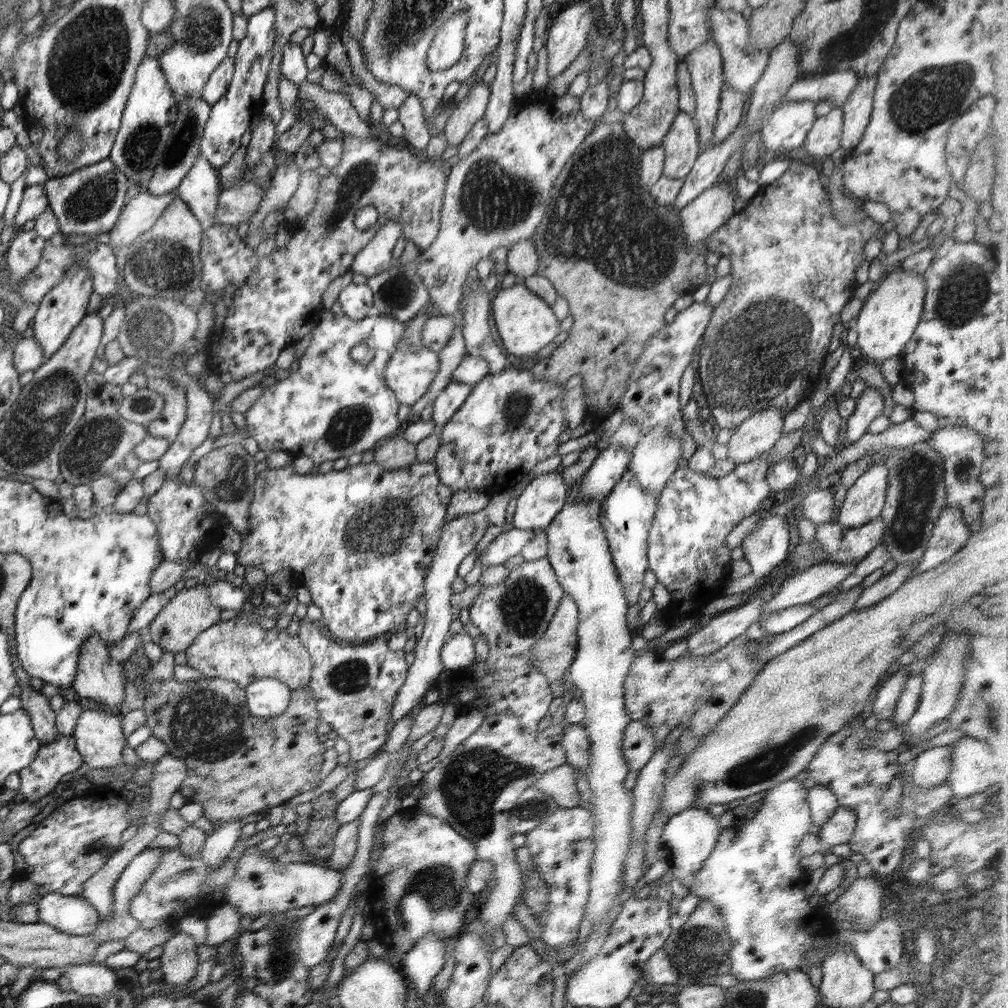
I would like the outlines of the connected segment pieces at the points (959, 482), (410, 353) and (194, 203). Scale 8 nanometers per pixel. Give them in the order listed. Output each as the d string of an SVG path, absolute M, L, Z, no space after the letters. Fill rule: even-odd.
M940 427L926 442L933 452L938 452L942 456L947 506L958 507L963 512L966 524L972 532L979 531L983 526L981 510L987 488L979 481L979 474L981 464L989 453L989 449L976 433L968 427Z
M430 304L418 316L410 320L405 326L402 340L398 344L398 350L390 356L390 362L388 362L384 372L384 381L386 381L386 386L390 388L390 391L395 392L400 404L412 406L427 393L430 385L436 379L436 375L438 375L440 365L438 353L426 348L421 340L424 323L437 315L439 315L438 307Z
M199 154L194 166L189 168L188 174L178 185L177 191L205 230L217 222L218 197L223 189L218 169Z

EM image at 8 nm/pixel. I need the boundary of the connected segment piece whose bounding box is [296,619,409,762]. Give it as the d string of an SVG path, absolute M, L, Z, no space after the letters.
M308 619L303 621L296 635L307 648L313 662L307 685L317 701L320 720L328 722L339 738L349 742L352 761L364 760L378 753L388 740L391 708L409 669L405 652L391 650L384 637L358 645L331 640Z

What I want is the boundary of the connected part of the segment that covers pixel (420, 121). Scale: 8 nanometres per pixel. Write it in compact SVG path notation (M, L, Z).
M409 91L404 105L398 109L399 121L402 122L406 132L403 134L403 142L411 147L426 148L430 142L432 130L423 112L422 104L418 95Z

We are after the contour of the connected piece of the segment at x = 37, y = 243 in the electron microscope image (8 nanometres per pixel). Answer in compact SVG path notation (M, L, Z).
M32 229L17 230L7 245L3 264L11 270L13 278L23 278L33 272L42 258L45 240Z

